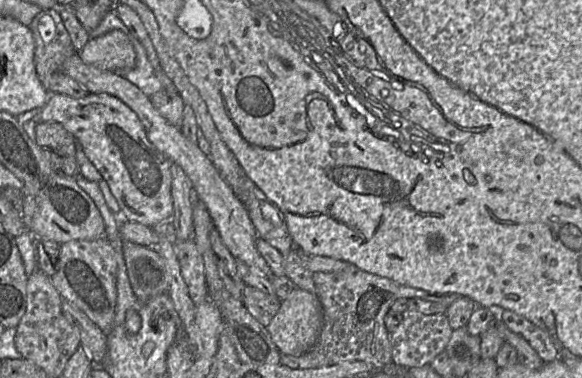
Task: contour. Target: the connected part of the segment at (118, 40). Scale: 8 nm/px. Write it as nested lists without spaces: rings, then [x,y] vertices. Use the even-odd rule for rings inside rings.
[[[121,30],[90,38],[77,53],[83,63],[105,71],[127,72],[135,66],[135,50]]]

